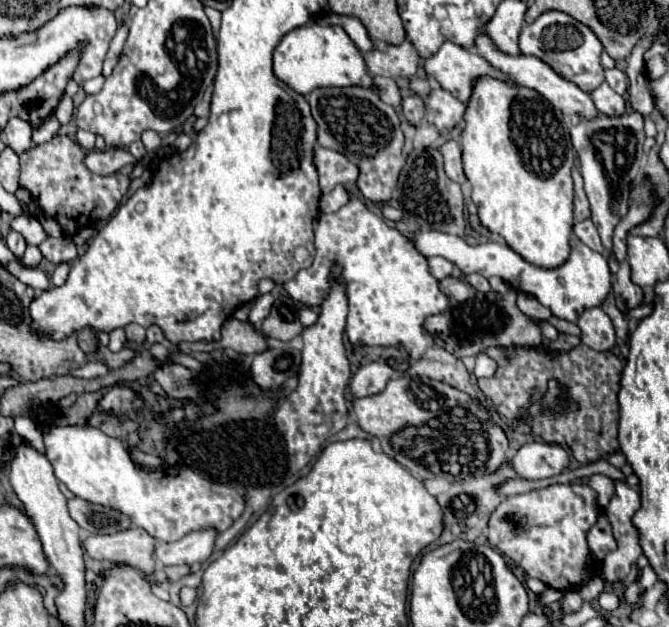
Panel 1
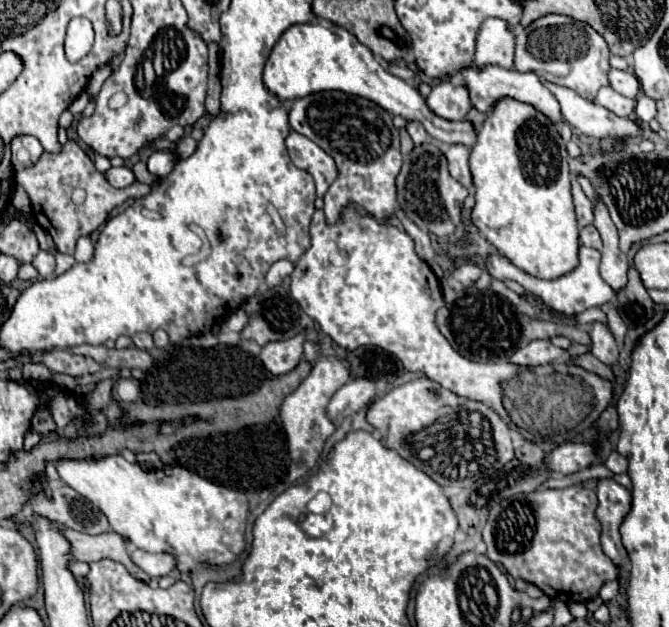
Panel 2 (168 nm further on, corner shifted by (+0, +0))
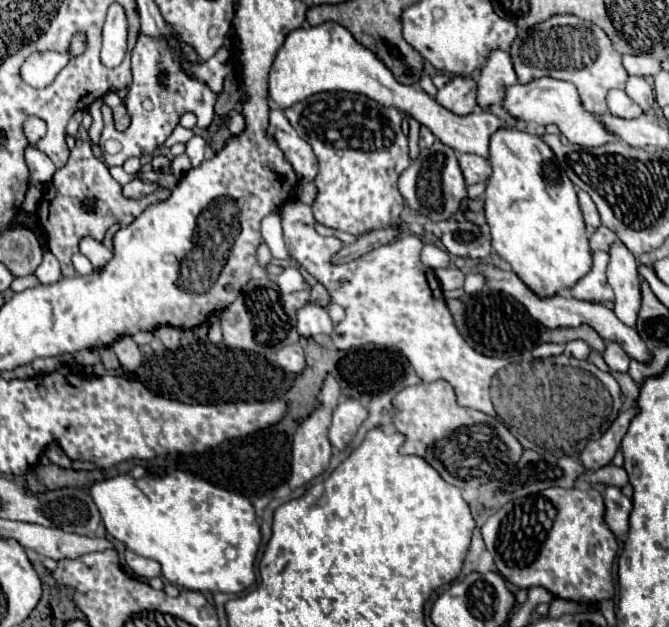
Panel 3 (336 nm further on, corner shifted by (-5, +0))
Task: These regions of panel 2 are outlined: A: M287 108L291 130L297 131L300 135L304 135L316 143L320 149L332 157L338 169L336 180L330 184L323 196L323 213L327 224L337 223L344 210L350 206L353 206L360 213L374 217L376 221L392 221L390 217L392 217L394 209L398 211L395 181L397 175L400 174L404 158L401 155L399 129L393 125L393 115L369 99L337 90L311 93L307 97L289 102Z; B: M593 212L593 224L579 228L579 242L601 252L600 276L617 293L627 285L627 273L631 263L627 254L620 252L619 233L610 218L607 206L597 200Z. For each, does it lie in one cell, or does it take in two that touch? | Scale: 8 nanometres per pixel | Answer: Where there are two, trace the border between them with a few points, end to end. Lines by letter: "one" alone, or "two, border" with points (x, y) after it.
A: one
B: two, border (593, 224), (602, 241), (601, 251)

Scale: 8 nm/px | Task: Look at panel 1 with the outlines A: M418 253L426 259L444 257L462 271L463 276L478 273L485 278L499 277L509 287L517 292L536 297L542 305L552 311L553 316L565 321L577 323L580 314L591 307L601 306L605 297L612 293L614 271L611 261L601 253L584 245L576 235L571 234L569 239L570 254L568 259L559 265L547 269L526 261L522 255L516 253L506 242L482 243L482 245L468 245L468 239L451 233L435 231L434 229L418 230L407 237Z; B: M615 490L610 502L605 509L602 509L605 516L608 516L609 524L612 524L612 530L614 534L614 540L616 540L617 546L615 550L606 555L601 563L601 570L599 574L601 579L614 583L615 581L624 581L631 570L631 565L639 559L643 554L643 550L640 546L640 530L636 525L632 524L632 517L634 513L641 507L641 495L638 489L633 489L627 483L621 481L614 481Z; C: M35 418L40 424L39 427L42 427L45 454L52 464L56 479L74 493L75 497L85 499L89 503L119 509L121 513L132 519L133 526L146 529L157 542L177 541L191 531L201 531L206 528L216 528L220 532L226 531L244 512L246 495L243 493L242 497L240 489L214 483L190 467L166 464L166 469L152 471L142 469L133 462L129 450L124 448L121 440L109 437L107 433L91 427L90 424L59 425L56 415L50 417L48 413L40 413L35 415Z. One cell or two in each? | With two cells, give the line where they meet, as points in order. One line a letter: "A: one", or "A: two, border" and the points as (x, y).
A: one
B: one
C: one

